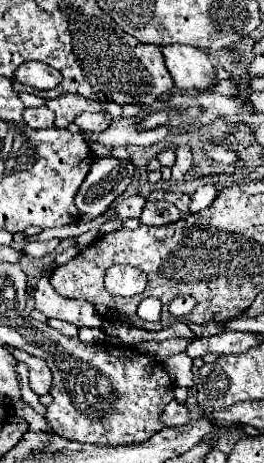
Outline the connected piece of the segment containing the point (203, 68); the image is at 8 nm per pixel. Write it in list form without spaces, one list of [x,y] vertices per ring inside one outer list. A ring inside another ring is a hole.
[[[169,44],[163,46],[161,52],[165,56],[167,70],[179,90],[207,92],[217,84],[215,68],[207,52],[185,44]]]

